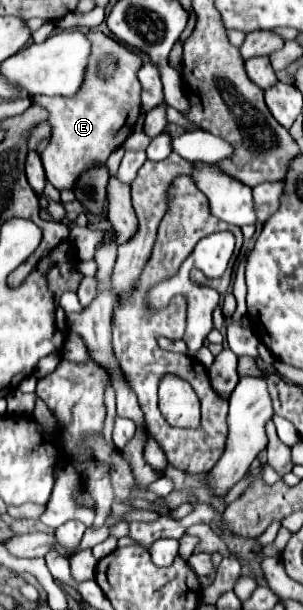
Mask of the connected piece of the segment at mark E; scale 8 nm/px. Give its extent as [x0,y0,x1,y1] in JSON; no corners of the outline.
[31,31,141,187]

